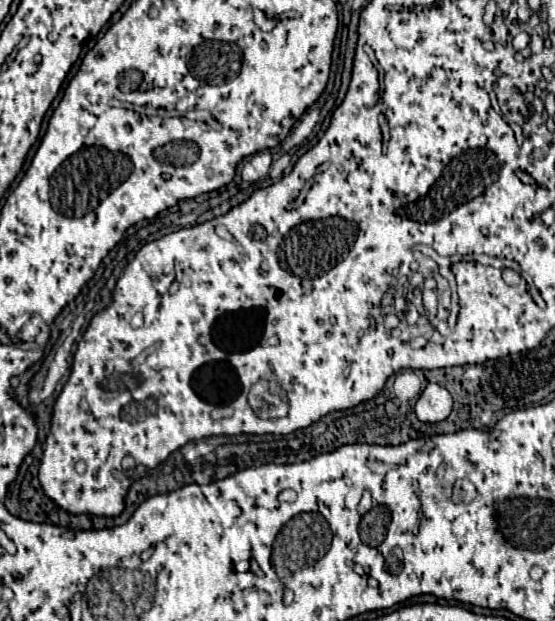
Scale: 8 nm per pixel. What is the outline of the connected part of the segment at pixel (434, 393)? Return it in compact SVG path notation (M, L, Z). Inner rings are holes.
M428 384L420 396L422 396L422 402L426 402L424 406L430 406L428 400L434 400L432 402L432 406L434 406L434 420L442 420L444 414L452 412L454 400L452 400L450 392L444 386L440 386L440 384Z

